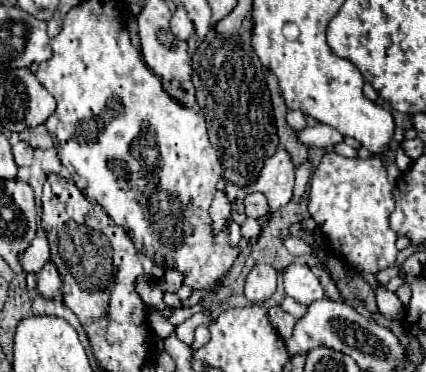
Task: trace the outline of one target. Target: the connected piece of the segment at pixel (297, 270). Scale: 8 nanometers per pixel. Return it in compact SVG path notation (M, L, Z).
M292 263L284 271L284 289L292 299L296 299L302 305L310 305L326 297L318 277L310 271L310 267L300 265L300 263Z

